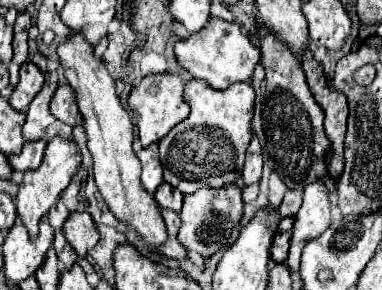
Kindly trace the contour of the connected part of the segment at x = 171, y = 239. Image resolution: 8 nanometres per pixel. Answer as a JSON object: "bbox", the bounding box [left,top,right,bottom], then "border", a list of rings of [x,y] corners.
{"bbox":[57,33,187,259],"border":[[[81,33],[67,35],[67,39],[57,47],[57,55],[67,83],[77,93],[79,111],[83,115],[83,127],[87,131],[87,145],[95,163],[95,183],[103,199],[107,201],[109,209],[113,211],[113,215],[117,215],[119,221],[133,227],[151,247],[159,247],[157,251],[163,253],[165,257],[185,259],[187,251],[185,247],[181,247],[181,243],[177,243],[177,227],[181,227],[179,215],[169,209],[161,209],[161,215],[159,215],[159,207],[155,199],[141,187],[141,181],[139,181],[141,165],[131,147],[133,125],[127,111],[119,103],[119,97],[115,93],[115,81],[109,75],[105,63],[99,57],[95,57],[93,47],[85,41]]]}

